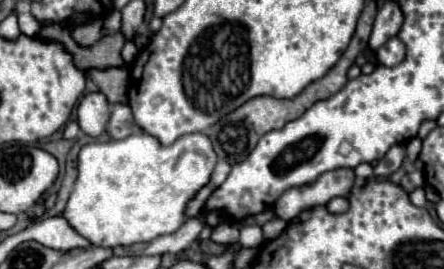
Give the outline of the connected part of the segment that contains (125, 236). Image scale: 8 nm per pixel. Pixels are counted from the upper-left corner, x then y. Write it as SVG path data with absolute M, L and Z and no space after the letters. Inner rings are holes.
M134 133L122 141L84 145L78 153L78 179L64 209L64 217L74 231L90 239L90 243L96 247L132 245L152 241L164 233L174 233L186 221L188 201L208 185L216 161L218 157L210 145L210 137L204 133L182 135L168 147L162 147L158 139L146 133Z

